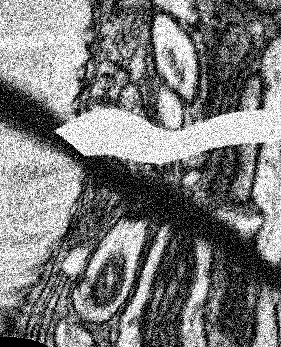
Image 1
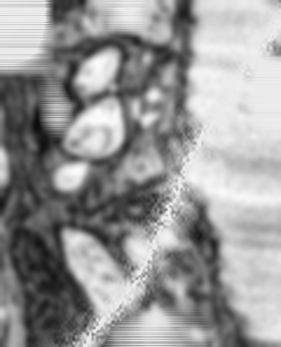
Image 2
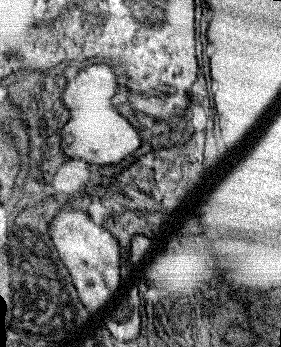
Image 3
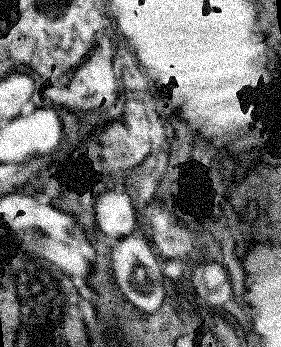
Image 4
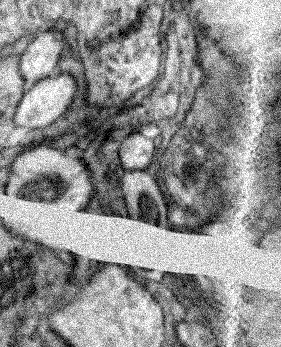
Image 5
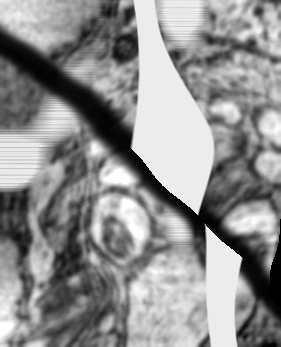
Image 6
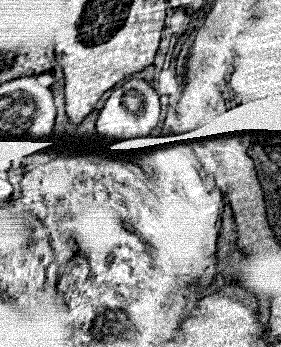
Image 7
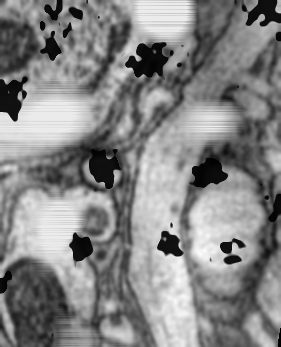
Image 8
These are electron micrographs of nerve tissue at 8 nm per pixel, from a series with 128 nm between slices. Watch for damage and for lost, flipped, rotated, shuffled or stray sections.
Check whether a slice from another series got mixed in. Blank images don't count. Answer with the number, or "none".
none

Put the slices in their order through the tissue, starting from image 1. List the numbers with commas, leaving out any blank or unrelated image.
1, 2, 3, 4, 5, 6, 7, 8

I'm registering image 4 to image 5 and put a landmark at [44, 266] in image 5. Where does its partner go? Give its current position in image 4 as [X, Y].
[49, 289]

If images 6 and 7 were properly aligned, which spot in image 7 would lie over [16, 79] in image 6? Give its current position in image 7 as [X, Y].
[269, 220]

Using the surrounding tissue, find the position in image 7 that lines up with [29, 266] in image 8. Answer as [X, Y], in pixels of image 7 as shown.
[89, 54]

